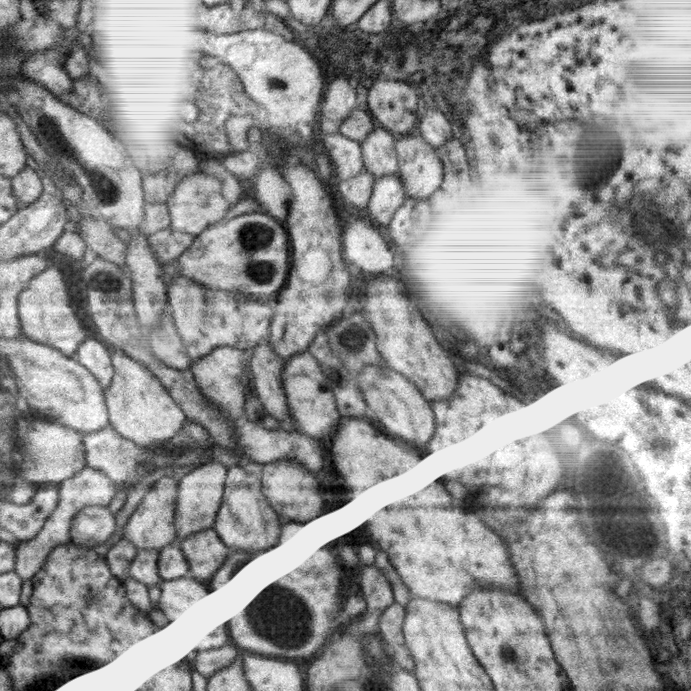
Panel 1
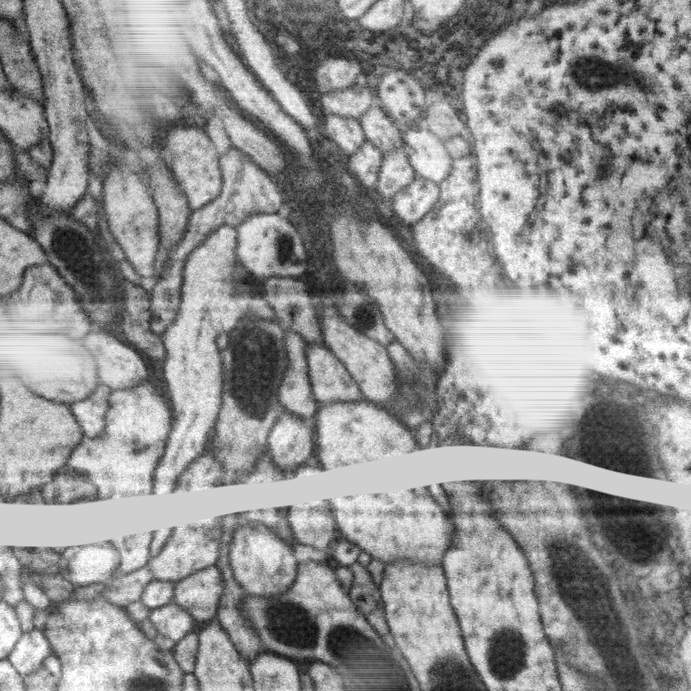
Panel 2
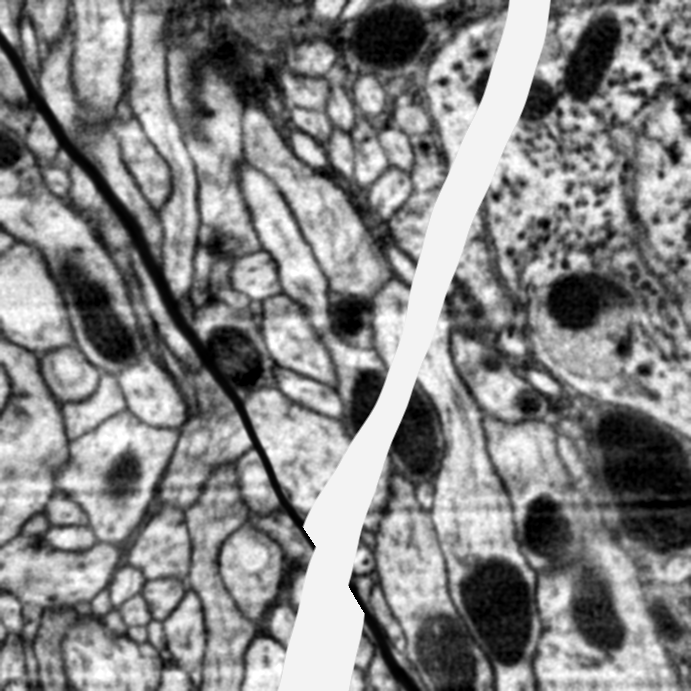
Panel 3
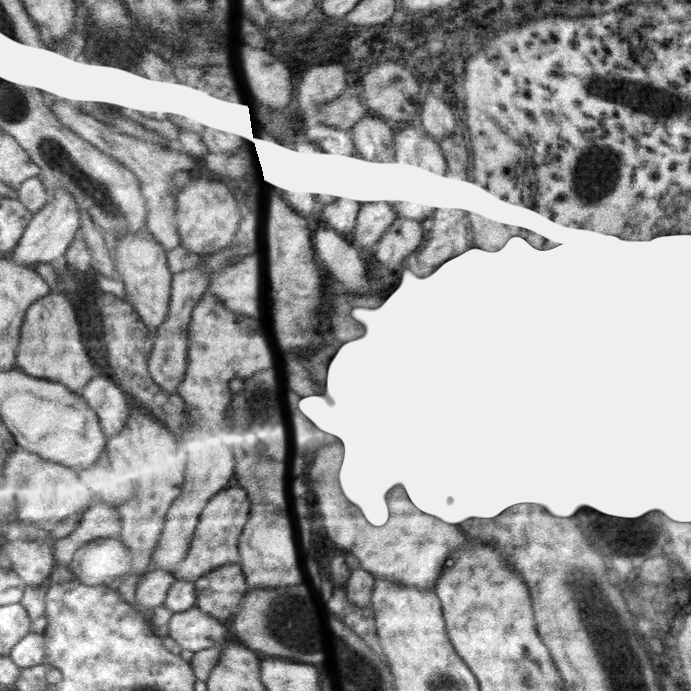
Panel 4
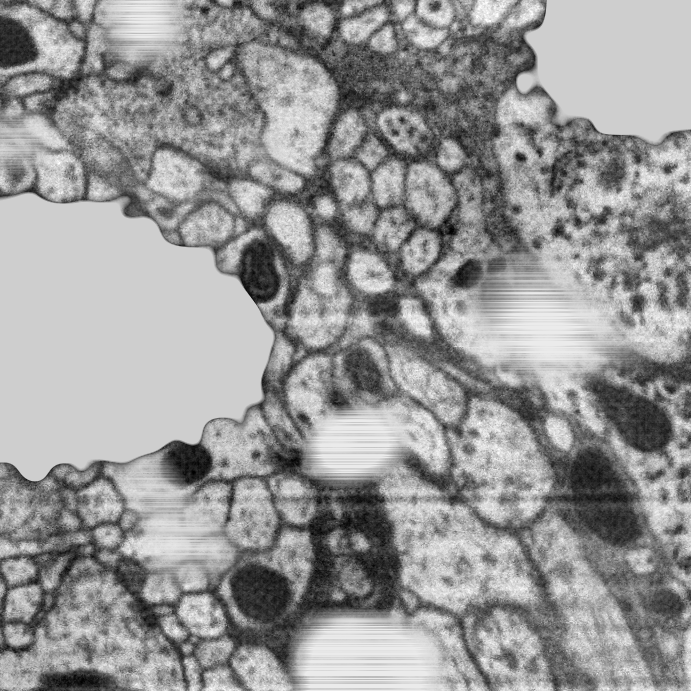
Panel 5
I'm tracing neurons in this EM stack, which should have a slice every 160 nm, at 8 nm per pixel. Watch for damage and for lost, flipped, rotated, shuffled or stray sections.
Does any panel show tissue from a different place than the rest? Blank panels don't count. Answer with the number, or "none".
none

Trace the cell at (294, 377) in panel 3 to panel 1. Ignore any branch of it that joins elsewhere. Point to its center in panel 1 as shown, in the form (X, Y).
(314, 409)

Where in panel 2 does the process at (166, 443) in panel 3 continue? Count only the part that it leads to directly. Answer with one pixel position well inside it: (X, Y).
(122, 465)

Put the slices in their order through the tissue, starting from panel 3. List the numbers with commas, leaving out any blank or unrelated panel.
3, 2, 4, 1, 5

